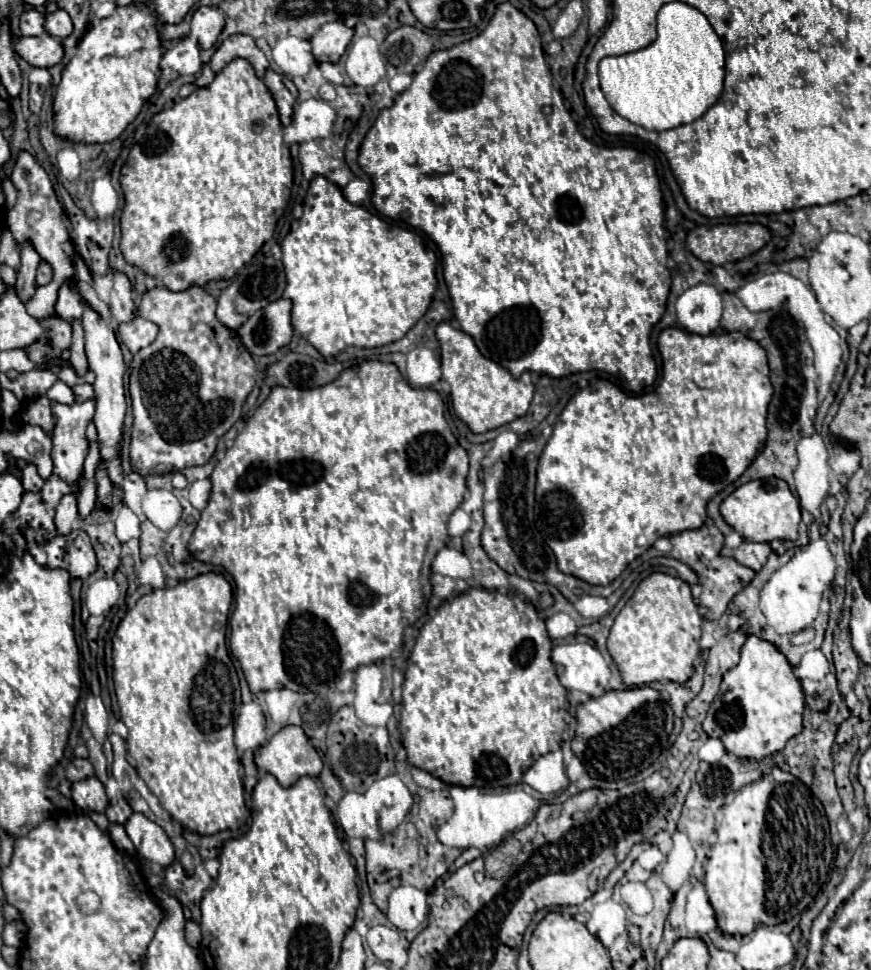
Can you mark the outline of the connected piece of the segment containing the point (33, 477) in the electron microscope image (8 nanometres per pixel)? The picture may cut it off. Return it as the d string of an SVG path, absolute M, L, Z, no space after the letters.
M26 464L26 466L22 468L22 486L24 486L24 490L36 492L36 490L42 488L42 484L44 484L44 480L40 478L36 466L34 466L34 464Z

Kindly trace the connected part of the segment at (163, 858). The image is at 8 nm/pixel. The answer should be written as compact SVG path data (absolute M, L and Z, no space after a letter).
M134 812L128 818L124 828L126 828L126 834L130 836L132 844L136 846L138 854L144 856L148 862L154 862L162 868L168 868L174 864L174 860L176 860L174 846L172 846L168 834L156 822Z

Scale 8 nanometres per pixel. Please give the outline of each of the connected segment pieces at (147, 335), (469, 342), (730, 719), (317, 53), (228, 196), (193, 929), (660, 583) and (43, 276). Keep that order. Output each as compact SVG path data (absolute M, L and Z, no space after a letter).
M138 312L134 314L134 320L130 322L122 322L120 324L120 338L122 342L128 346L128 350L134 354L140 348L148 346L150 342L154 342L156 334L158 334L158 326L154 326L154 322L144 320Z
M450 322L438 324L436 338L440 342L442 380L450 384L454 412L472 432L488 432L526 414L534 396L530 372L524 372L522 378L514 378L504 366L482 356L474 346L474 340L466 332L454 328Z
M748 636L740 662L722 678L720 692L704 720L704 732L720 738L724 748L734 756L762 760L782 750L802 730L802 710L804 690L788 658L772 642Z
M328 22L322 26L312 38L312 54L318 62L338 62L340 56L346 52L354 30L348 28L344 22Z
M244 58L232 60L220 72L220 76L216 74L216 78L210 86L194 90L188 98L178 102L170 110L156 114L146 128L144 142L140 142L138 146L132 148L130 158L122 166L120 184L122 184L122 192L124 192L124 200L126 200L122 218L120 218L120 226L122 226L120 250L124 254L124 260L132 266L142 268L146 274L150 274L154 278L162 278L162 284L168 290L180 292L180 290L186 290L188 286L204 286L210 280L232 278L244 264L248 264L252 260L252 256L266 242L270 242L276 222L280 220L280 216L284 214L284 210L288 206L290 188L292 188L292 160L290 160L290 150L282 138L282 122L278 116L278 108L276 108L276 102L274 102L270 90L266 88L266 84L254 74L254 68L250 66L250 62L246 62Z
M186 922L186 942L192 946L192 948L198 948L200 944L200 926L196 922Z
M650 574L640 582L634 596L616 616L608 652L618 664L626 686L644 686L656 680L686 682L694 672L694 660L700 654L702 618L692 598L690 586L682 578L668 574Z
M40 262L40 266L38 266L38 274L36 274L36 282L38 282L38 286L46 286L50 280L52 280L52 268L50 268L50 264Z

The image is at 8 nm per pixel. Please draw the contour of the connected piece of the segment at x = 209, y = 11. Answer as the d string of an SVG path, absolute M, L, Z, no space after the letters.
M200 6L192 16L190 36L198 40L202 48L212 48L224 28L224 12L212 6Z

